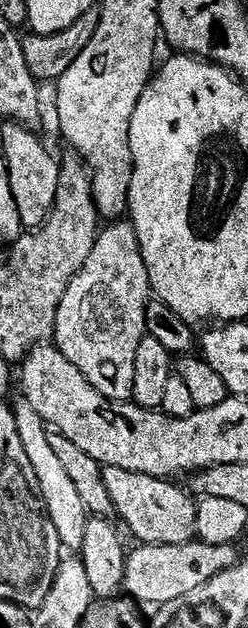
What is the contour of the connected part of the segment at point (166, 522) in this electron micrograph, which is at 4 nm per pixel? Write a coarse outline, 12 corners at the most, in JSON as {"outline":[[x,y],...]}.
{"outline":[[104,468],[140,544],[197,539],[197,501],[168,478]]}

